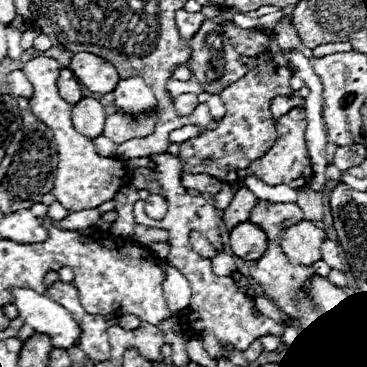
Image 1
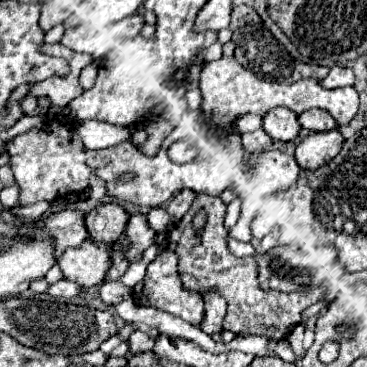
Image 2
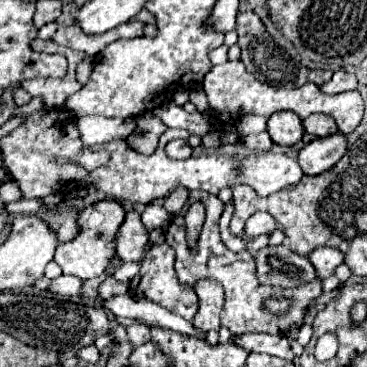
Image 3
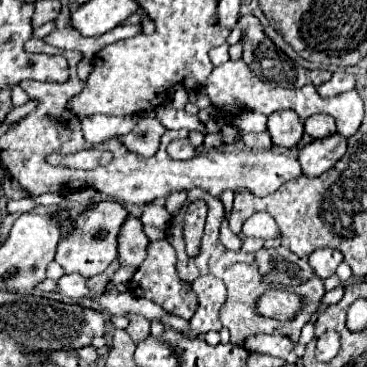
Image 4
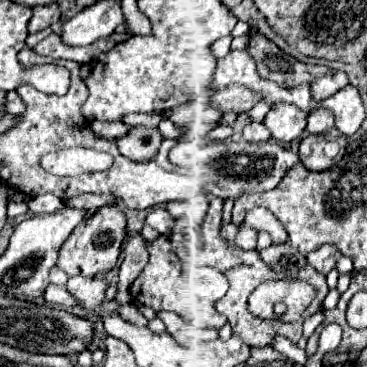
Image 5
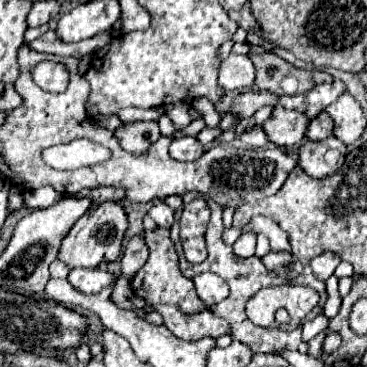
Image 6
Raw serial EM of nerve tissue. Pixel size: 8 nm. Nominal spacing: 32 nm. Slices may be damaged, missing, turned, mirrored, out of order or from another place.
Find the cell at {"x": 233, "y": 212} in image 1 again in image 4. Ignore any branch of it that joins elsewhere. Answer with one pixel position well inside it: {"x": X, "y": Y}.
{"x": 132, "y": 247}

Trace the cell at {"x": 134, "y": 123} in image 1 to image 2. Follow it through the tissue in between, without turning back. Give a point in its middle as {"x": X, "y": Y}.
{"x": 257, "y": 141}

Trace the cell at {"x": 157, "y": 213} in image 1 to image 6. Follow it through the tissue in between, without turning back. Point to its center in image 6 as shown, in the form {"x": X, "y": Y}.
{"x": 186, "y": 149}

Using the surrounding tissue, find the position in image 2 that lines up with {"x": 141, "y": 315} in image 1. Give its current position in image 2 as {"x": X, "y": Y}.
{"x": 88, "y": 91}

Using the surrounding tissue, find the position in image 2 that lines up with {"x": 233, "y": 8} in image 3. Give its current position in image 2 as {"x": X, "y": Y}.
{"x": 229, "y": 4}

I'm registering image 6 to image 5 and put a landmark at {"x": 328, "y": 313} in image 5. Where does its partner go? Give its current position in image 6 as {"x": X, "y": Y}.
{"x": 328, "y": 319}

